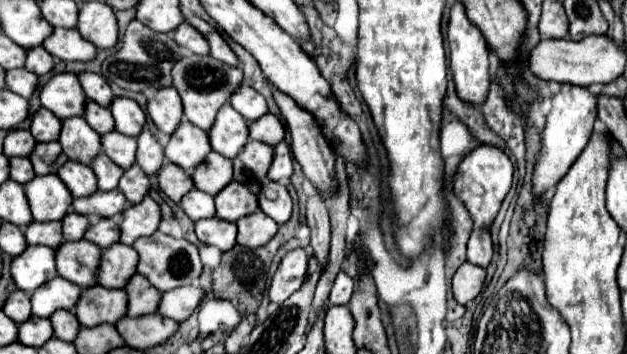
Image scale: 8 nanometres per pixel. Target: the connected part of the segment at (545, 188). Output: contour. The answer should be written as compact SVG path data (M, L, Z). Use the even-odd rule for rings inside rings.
M562 84L560 92L552 98L552 110L546 116L546 128L542 132L542 152L538 156L534 178L532 178L536 196L550 192L560 182L560 178L568 172L568 168L574 164L574 160L588 144L596 118L598 118L596 94L592 94L588 88Z

